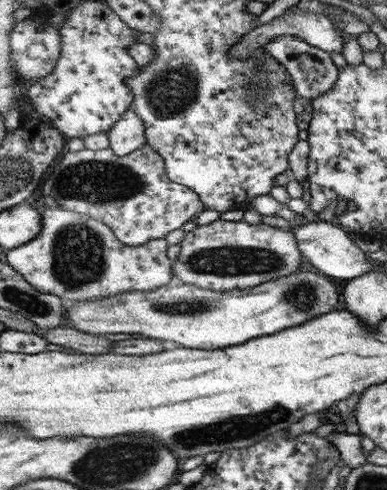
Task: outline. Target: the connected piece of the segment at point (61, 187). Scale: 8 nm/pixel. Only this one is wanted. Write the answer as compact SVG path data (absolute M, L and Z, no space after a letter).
M143 144L139 149L123 156L117 155L111 148L67 152L61 163L43 182L41 197L50 205L59 204L71 211L81 212L91 219L101 220L114 234L129 247L142 246L144 243L161 239L167 233L181 229L189 219L203 211L203 202L197 192L185 184L175 182L167 175L163 156L151 144Z

